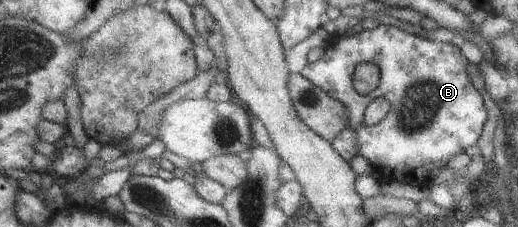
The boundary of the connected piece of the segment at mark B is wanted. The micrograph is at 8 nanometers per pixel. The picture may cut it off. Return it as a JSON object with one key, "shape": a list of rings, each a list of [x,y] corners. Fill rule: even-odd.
{"shape":[[[378,24],[351,35],[329,35],[323,49],[323,55],[317,61],[307,62],[300,74],[345,106],[347,126],[354,129],[358,155],[369,161],[378,177],[419,188],[426,186],[430,176],[444,168],[453,154],[476,143],[487,114],[480,93],[467,78],[465,69],[468,61],[457,46],[422,38],[395,26]],[[377,97],[389,103],[389,110],[375,125],[365,125],[363,111]]]}

